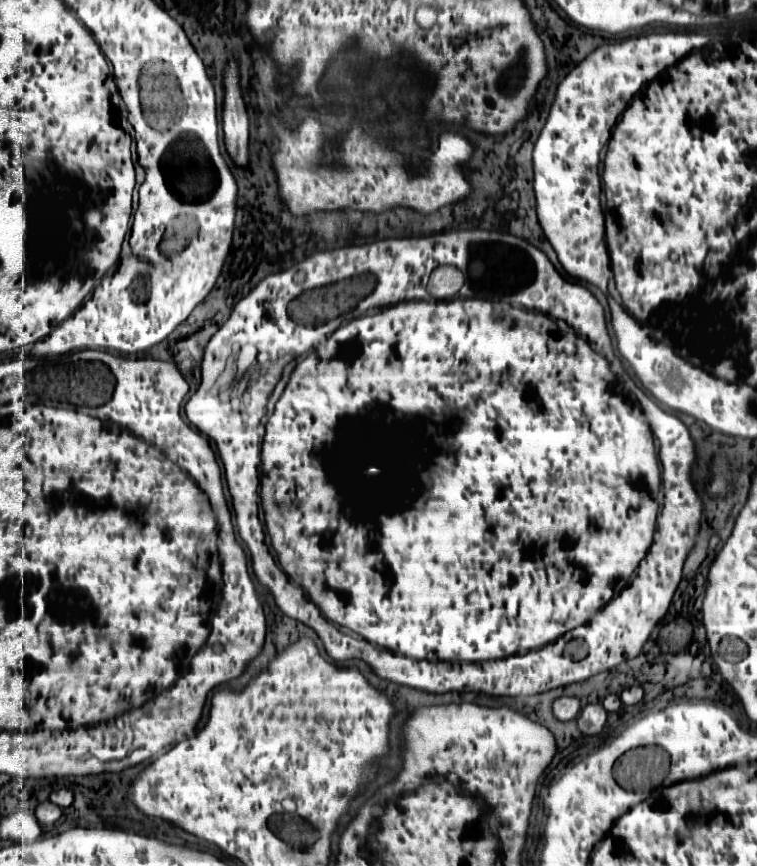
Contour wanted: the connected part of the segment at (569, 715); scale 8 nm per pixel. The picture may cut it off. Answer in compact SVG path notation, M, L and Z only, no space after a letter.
M559 697L555 703L553 703L553 711L555 711L555 717L559 721L571 721L579 715L579 699L575 697Z

